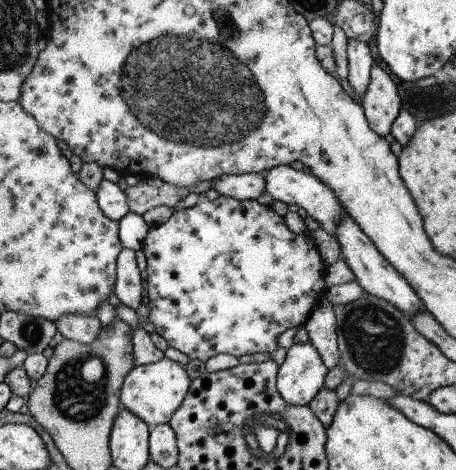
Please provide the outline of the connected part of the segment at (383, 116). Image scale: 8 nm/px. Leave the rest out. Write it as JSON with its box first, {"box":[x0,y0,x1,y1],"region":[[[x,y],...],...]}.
{"box":[360,63,402,137],"region":[[[377,63],[371,66],[370,80],[360,105],[374,132],[381,137],[390,133],[402,104],[394,80]]]}

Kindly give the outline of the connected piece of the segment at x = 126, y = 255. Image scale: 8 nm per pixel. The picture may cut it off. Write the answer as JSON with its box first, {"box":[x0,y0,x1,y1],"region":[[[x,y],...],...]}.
{"box":[116,248,142,310],"region":[[[123,248],[117,256],[116,296],[120,302],[136,310],[142,304],[142,275],[136,265],[136,254],[133,250]]]}

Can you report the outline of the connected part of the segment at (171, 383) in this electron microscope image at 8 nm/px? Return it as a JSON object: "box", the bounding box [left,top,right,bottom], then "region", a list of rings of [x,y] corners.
{"box":[120,357,192,430],"region":[[[167,357],[153,363],[136,365],[123,382],[120,393],[121,406],[147,422],[150,430],[159,424],[169,424],[171,416],[186,398],[192,381],[180,363]]]}

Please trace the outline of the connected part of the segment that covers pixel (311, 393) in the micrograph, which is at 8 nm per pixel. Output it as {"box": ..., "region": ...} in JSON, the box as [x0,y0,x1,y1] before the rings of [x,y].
{"box":[277,342,329,405],"region":[[[310,342],[294,343],[277,372],[277,389],[288,405],[307,405],[325,386],[329,368]]]}

